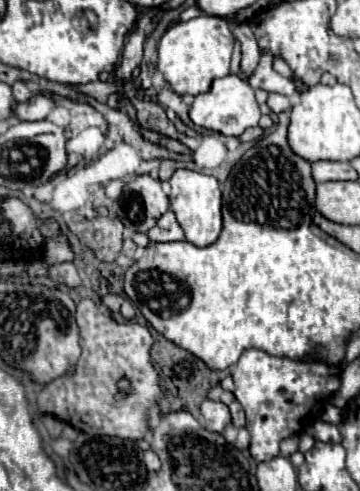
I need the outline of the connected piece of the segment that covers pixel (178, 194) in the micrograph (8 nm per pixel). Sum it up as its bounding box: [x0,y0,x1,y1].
[168,169,222,247]

